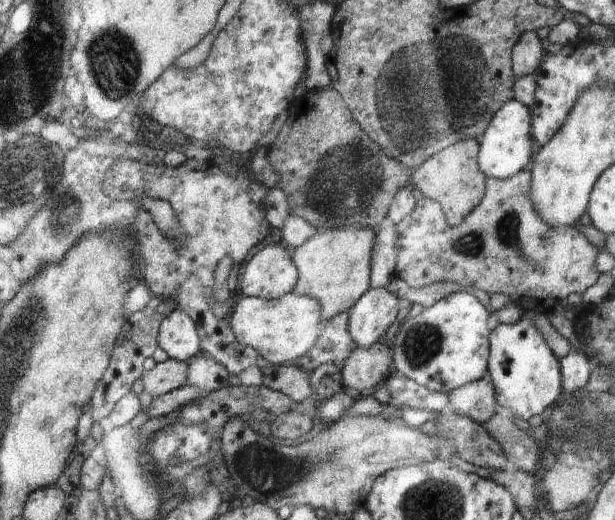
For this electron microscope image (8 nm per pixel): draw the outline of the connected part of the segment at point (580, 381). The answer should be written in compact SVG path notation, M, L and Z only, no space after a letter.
M573 347L572 351L562 359L562 393L585 387L593 367L591 359Z

